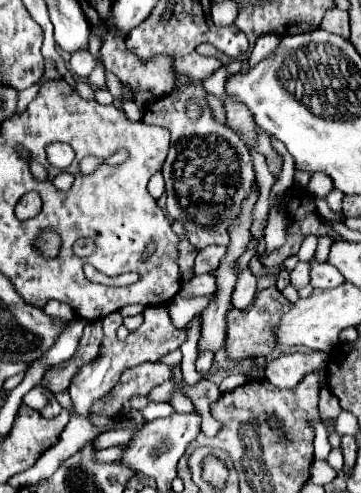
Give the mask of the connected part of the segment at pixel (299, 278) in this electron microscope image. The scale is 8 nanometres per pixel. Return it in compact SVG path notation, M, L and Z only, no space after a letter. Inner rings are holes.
M298 261L298 265L294 267L294 271L290 271L290 279L292 279L292 285L296 289L306 287L310 283L310 269L312 269L312 263Z

